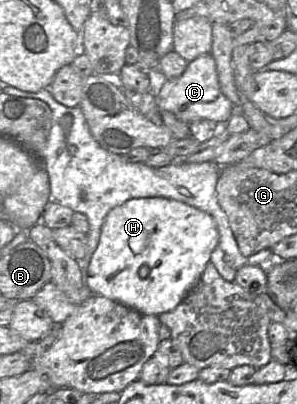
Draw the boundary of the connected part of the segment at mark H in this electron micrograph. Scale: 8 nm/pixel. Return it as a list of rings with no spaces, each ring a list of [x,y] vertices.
[[[164,197],[135,198],[106,215],[96,250],[85,268],[85,284],[93,292],[143,314],[159,316],[176,308],[201,277],[219,242],[215,220],[208,213]]]

